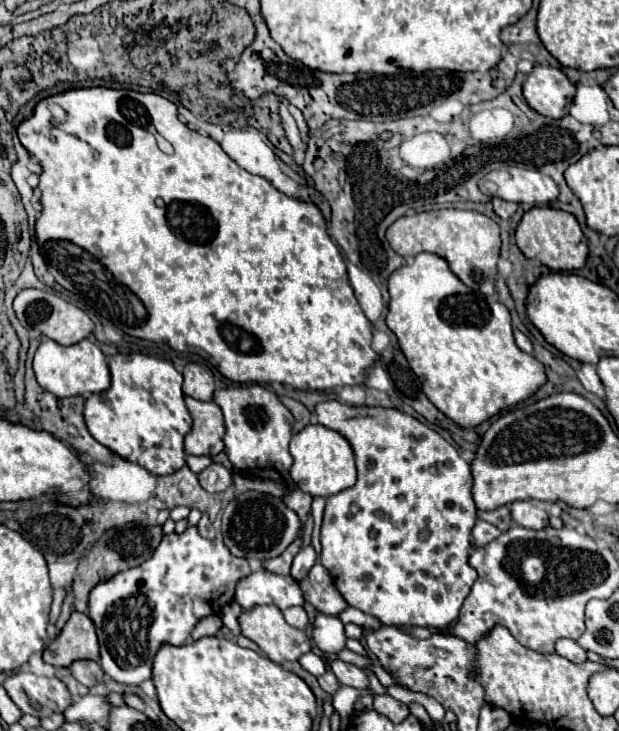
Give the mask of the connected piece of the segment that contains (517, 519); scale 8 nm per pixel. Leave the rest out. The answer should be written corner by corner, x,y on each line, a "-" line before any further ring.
517,500
511,504
511,520
517,526
523,526
529,530
541,530
549,526
547,512
537,502
529,502
529,500

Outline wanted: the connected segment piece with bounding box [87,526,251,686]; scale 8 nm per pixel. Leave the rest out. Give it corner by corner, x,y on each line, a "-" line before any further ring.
189,526
183,534
163,536
159,548
147,562
143,562
137,568
119,572
107,582
97,584
89,596
87,614
97,626
97,636
101,646
99,664
105,670
105,674
111,676
115,682
121,682
127,686
139,686
141,682
149,680
157,650
163,644
183,646
183,642
189,638
191,630
201,618
209,614
219,614
221,608
233,600
235,584
243,576
247,576
247,572
251,572
247,560
233,556
219,538
207,540
199,536
195,526

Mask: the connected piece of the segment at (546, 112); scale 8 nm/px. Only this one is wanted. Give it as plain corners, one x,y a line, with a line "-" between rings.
537,64
523,84
527,104
547,118
563,118
569,114
569,104
575,98
575,84
553,66

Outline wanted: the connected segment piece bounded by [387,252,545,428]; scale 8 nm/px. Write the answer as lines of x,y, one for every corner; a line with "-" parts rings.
429,252
417,254
413,262
397,268
389,276
389,296
389,330
399,338
399,346
411,370
419,376
427,398
455,424
463,428
479,426
481,422
527,400
541,384
545,384
543,364
515,344
509,310
497,298
491,298
489,302
481,292
465,286
451,272
445,258

